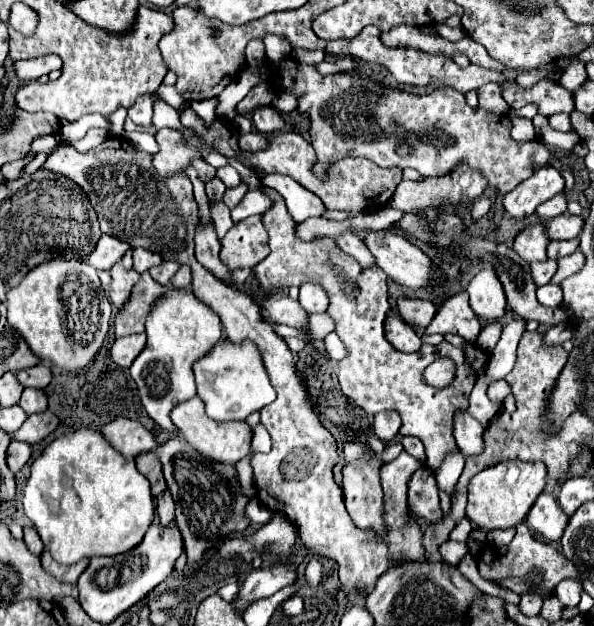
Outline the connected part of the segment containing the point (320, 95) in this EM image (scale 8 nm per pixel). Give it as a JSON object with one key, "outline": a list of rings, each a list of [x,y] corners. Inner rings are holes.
{"outline":[[[283,59],[275,63],[275,77],[269,79],[269,83],[279,93],[291,93],[299,99],[299,113],[309,117],[309,135],[311,145],[317,153],[319,165],[313,167],[319,177],[325,177],[325,169],[347,157],[363,157],[379,167],[413,167],[423,177],[437,177],[447,175],[455,165],[469,163],[475,169],[481,169],[489,181],[489,185],[497,187],[501,193],[509,193],[515,189],[521,181],[525,181],[533,173],[533,165],[547,165],[551,159],[551,151],[539,143],[539,139],[529,143],[517,143],[511,139],[509,129],[499,123],[499,115],[487,113],[483,107],[471,109],[465,101],[465,95],[451,89],[451,87],[435,87],[427,93],[407,93],[401,89],[389,89],[381,83],[349,73],[341,75],[321,75],[313,65],[301,65],[293,59]],[[403,139],[411,145],[411,155],[401,157],[397,155],[395,147],[397,141]]]}

